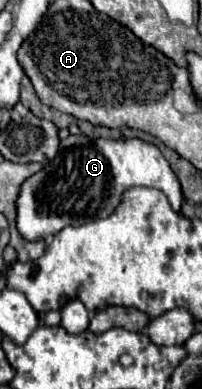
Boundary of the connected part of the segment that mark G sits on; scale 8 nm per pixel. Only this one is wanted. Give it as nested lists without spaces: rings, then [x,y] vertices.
[[[70,136],[60,142],[58,156],[48,162],[48,166],[34,176],[30,176],[20,190],[20,196],[16,200],[18,206],[18,230],[26,240],[40,240],[50,234],[60,232],[66,226],[76,226],[84,224],[90,220],[100,220],[108,218],[110,214],[116,212],[118,204],[122,202],[122,194],[130,188],[158,188],[162,190],[172,208],[180,210],[184,202],[182,186],[170,168],[168,160],[162,156],[162,152],[154,144],[146,144],[142,140],[92,140],[88,136]]]

